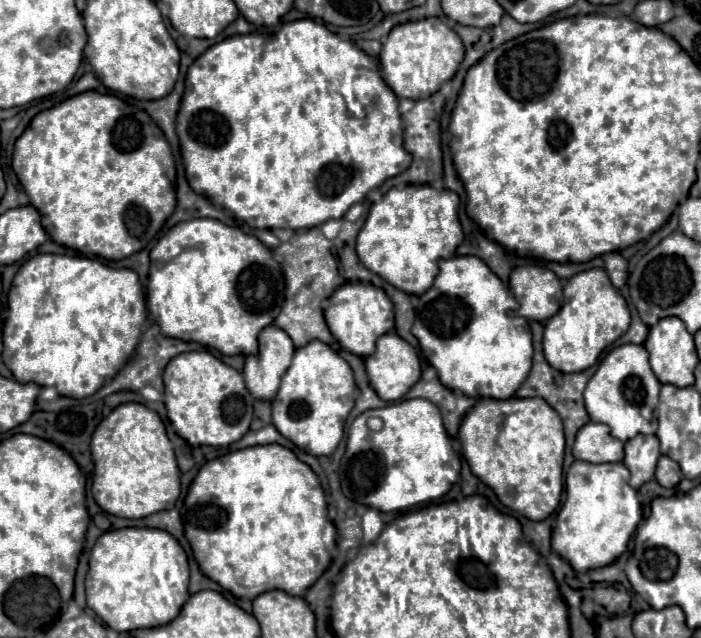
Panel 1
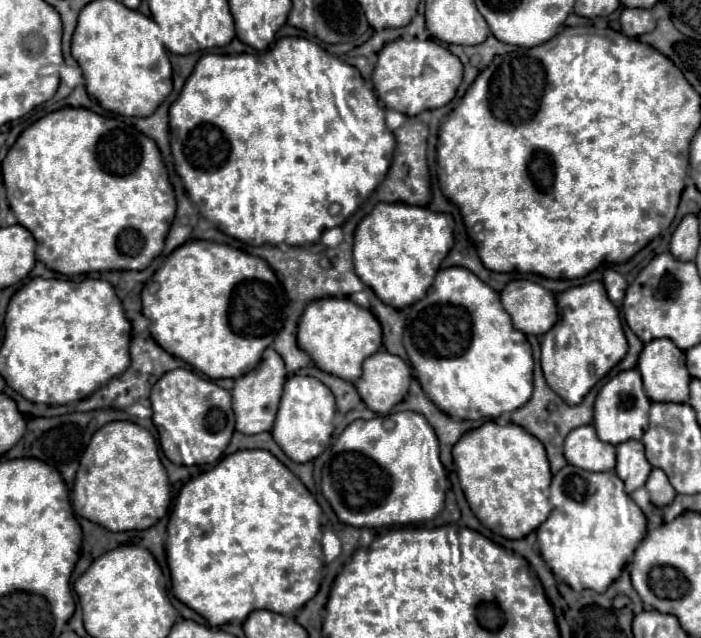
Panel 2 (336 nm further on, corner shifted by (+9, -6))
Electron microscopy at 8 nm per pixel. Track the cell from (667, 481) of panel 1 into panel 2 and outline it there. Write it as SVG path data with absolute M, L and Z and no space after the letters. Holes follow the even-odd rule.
M659 468L651 470L645 488L647 488L649 494L651 494L651 502L657 504L657 506L665 506L665 504L673 502L675 494L677 494L675 488L671 486L671 482L667 480L667 476L663 474L663 470L659 470Z

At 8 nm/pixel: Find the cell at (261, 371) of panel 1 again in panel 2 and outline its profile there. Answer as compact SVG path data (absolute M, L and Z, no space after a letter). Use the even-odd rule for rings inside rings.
M267 348L263 352L261 362L251 372L247 372L235 380L231 394L233 394L233 412L237 418L237 430L239 432L259 434L259 432L267 432L273 428L273 420L277 414L277 406L279 406L279 398L281 398L285 378L287 378L287 372L285 372L283 358L273 348Z

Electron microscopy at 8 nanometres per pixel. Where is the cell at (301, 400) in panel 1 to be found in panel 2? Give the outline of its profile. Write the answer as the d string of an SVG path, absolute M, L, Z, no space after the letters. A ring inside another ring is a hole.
M291 376L285 382L275 426L271 430L275 442L293 462L311 462L329 444L333 434L335 396L333 392L313 376Z

